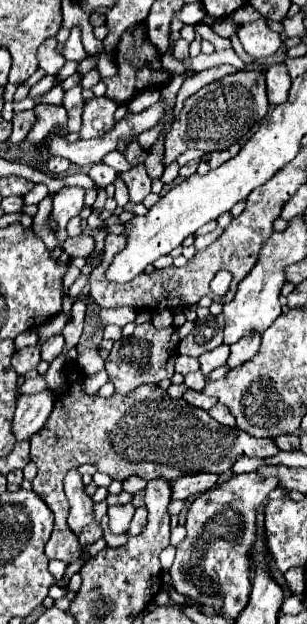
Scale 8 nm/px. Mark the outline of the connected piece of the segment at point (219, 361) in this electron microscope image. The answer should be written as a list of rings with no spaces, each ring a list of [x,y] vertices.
[[[220,345],[220,347],[216,347],[216,349],[212,349],[212,351],[204,353],[204,355],[200,355],[200,357],[198,357],[198,361],[200,361],[200,371],[208,377],[214,369],[226,365],[228,355],[230,355],[230,347],[228,347],[228,345]]]

